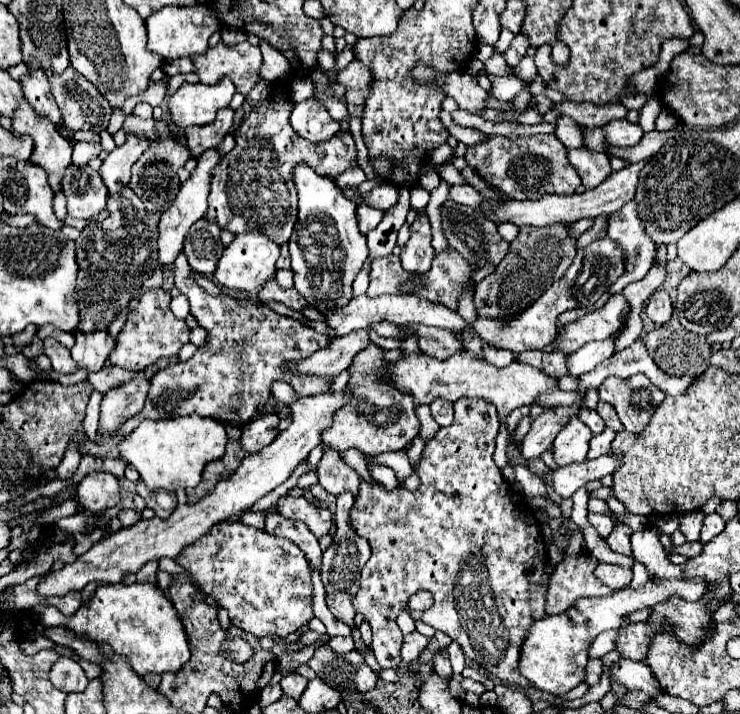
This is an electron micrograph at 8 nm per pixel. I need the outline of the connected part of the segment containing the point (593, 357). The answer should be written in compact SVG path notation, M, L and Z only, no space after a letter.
M603 340L603 342L589 342L585 346L581 346L579 350L575 350L573 354L567 354L567 372L573 378L579 378L581 374L593 370L597 364L601 364L603 360L613 356L613 348L615 342Z

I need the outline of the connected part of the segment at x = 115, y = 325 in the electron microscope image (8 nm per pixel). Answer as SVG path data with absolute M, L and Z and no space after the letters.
M128 306L121 309L121 312L117 314L114 321L108 327L108 335L111 337L117 337L118 333L122 330L128 314Z

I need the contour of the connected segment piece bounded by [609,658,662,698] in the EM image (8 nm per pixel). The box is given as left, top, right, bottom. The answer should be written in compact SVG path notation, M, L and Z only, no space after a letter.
M621 658L611 665L609 677L611 680L623 684L627 689L641 690L654 698L662 692L650 668L641 662Z

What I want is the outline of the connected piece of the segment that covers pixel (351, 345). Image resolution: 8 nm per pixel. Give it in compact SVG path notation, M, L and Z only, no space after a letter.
M357 330L343 338L333 338L325 350L317 350L317 354L311 354L301 362L285 362L285 370L293 374L319 374L323 378L335 378L349 368L353 356L363 350L367 342L367 330Z

